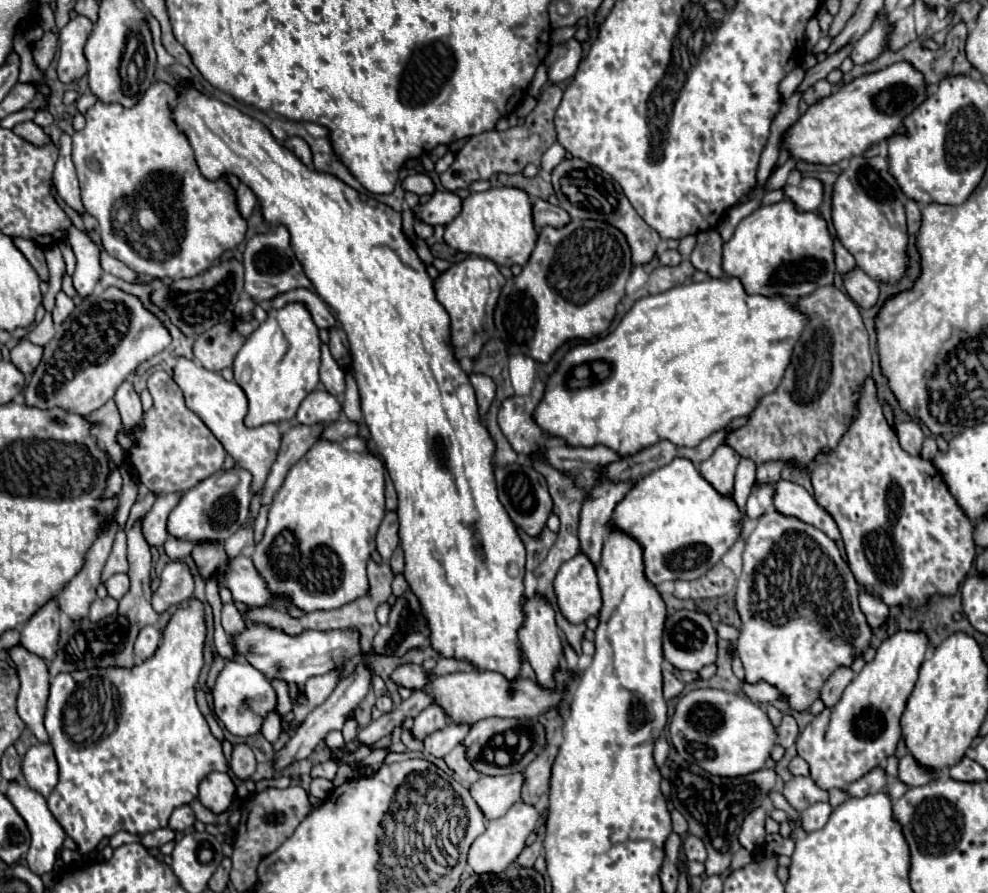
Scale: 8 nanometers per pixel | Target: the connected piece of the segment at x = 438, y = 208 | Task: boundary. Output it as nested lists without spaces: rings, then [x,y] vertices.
[[[435,191],[425,205],[415,205],[413,215],[417,221],[427,225],[447,225],[461,211],[461,199],[449,191]]]

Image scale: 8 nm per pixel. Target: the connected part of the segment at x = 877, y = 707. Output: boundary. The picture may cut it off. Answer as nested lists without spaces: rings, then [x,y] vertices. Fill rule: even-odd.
[[[897,631],[877,649],[875,659],[855,675],[841,701],[831,709],[823,709],[799,735],[797,753],[809,763],[811,779],[821,789],[845,789],[895,753],[901,739],[899,721],[925,655],[927,637],[923,633]]]

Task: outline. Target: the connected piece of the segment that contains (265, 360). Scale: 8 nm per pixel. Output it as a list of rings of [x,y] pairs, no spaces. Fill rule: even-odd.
[[[289,303],[283,309],[269,311],[267,321],[251,333],[233,363],[235,383],[245,391],[249,401],[249,411],[245,415],[247,427],[291,421],[295,417],[301,401],[319,383],[319,345],[317,327],[305,305]]]

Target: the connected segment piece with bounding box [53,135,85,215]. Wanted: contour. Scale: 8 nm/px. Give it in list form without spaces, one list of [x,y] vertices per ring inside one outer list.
[[[69,135],[61,137],[59,159],[57,159],[57,165],[53,171],[53,179],[55,179],[55,187],[57,187],[59,195],[63,197],[63,201],[69,207],[73,207],[79,215],[85,215],[85,207],[81,201],[81,189],[79,189],[75,165],[71,159],[71,137]]]

